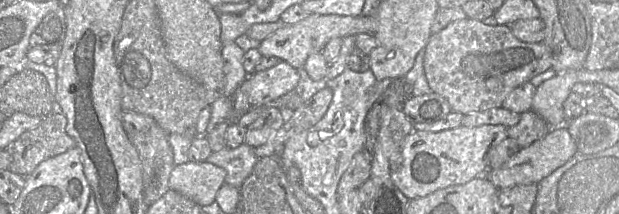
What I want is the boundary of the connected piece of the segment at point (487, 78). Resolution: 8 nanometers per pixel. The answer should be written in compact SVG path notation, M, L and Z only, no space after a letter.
M464 18L432 34L425 47L424 72L433 92L446 98L452 111L468 114L502 107L508 95L520 85L552 68L552 56L544 42L526 43L515 37L509 25L486 25L481 20Z

